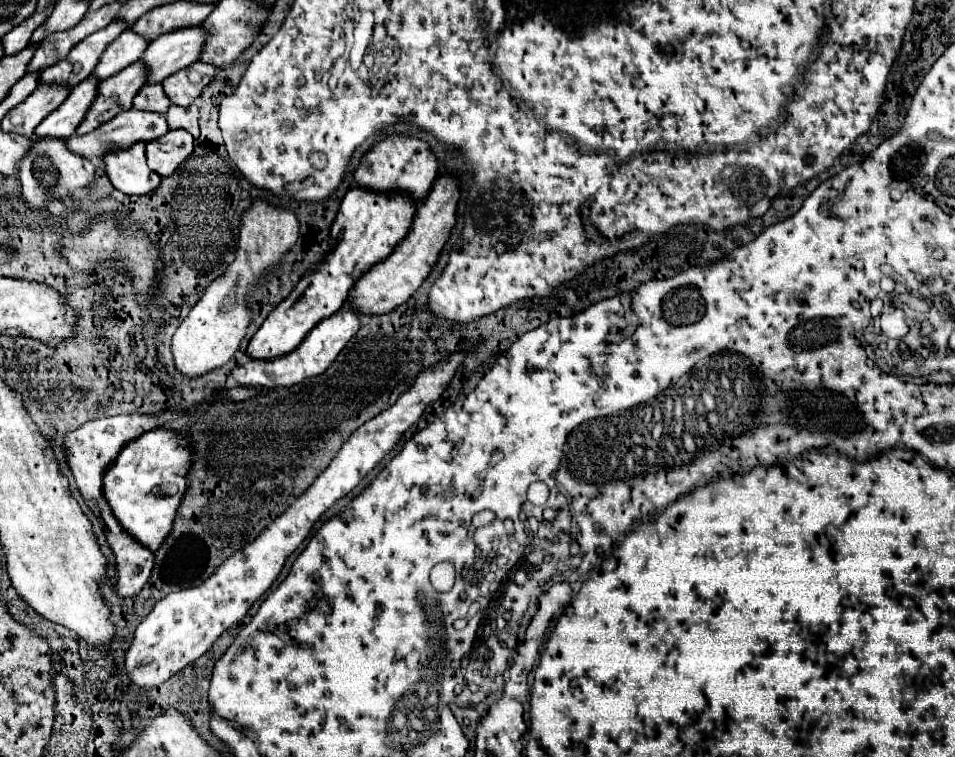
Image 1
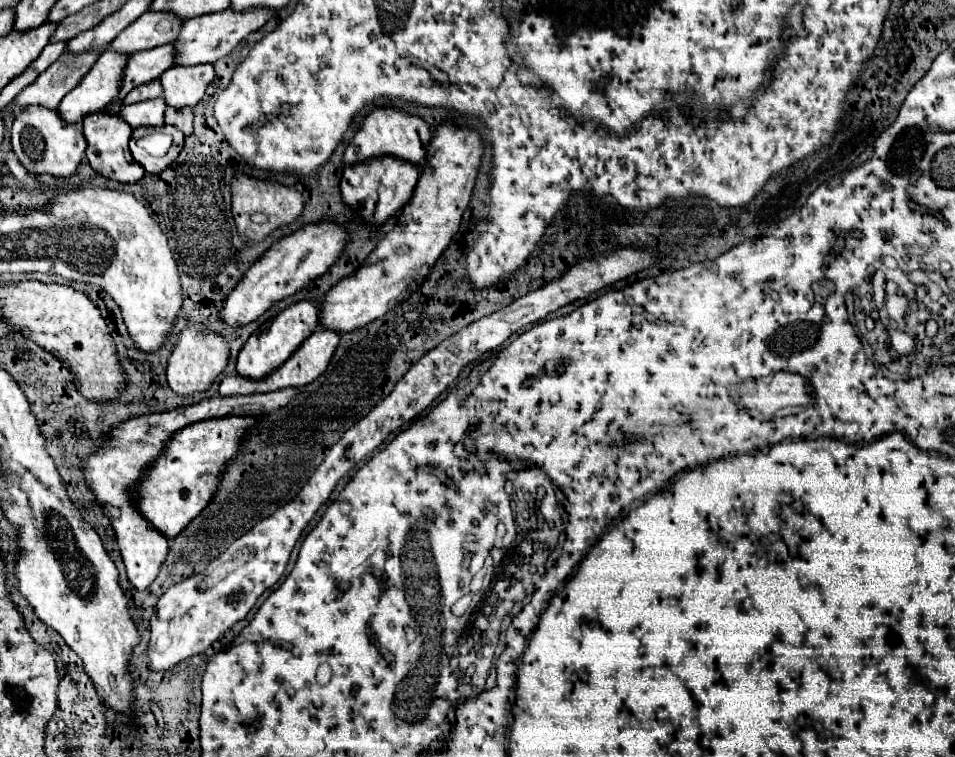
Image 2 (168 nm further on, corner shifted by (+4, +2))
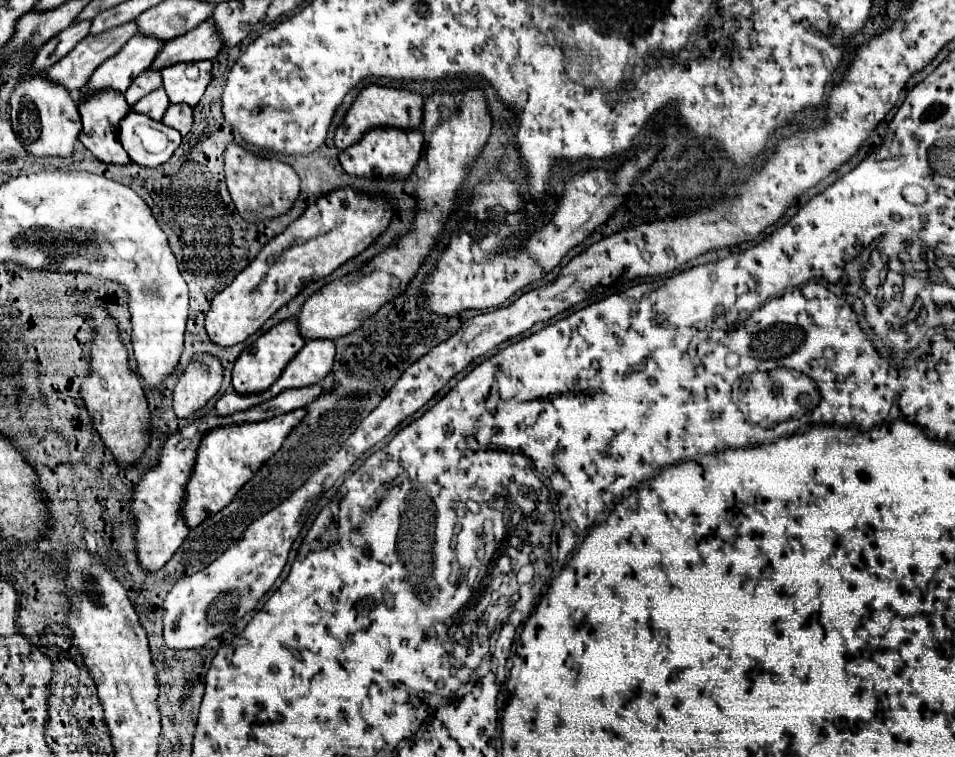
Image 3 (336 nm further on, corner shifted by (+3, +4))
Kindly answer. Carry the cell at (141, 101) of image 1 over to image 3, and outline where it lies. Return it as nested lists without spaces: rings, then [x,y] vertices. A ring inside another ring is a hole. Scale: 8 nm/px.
[[[145,70],[143,74],[139,74],[131,86],[125,92],[125,100],[129,106],[133,106],[137,100],[141,100],[143,96],[147,96],[149,92],[157,90],[161,86],[161,74],[153,72],[153,70]]]

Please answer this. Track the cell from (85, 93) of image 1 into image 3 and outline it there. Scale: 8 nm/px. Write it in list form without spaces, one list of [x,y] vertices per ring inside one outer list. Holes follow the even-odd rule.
[[[133,36],[115,56],[107,58],[93,72],[87,84],[79,90],[79,100],[103,90],[115,90],[123,94],[135,76],[149,68],[153,56],[161,50],[161,44],[161,40],[153,40],[151,36]]]

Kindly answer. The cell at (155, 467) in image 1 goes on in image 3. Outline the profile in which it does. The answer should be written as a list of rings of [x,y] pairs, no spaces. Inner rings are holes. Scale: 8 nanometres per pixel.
[[[293,410],[289,414],[273,416],[261,422],[219,426],[205,432],[197,448],[195,466],[187,480],[185,496],[181,502],[181,516],[187,522],[187,526],[195,528],[209,514],[219,512],[225,504],[229,504],[229,500],[233,500],[233,494],[237,494],[241,484],[245,484],[245,480],[253,476],[257,466],[261,466],[269,456],[273,456],[273,452],[281,448],[291,428],[295,428],[301,422],[301,416],[305,416],[305,410]]]

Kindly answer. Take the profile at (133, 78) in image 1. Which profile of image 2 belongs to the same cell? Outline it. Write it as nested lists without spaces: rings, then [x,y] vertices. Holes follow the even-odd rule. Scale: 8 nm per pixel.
[[[164,44],[160,48],[154,50],[144,50],[144,52],[136,52],[130,56],[128,66],[124,70],[124,82],[122,82],[122,90],[116,102],[108,104],[106,110],[110,112],[118,112],[122,106],[122,98],[136,86],[146,84],[150,80],[156,80],[164,70],[174,66],[174,46],[172,44]]]

